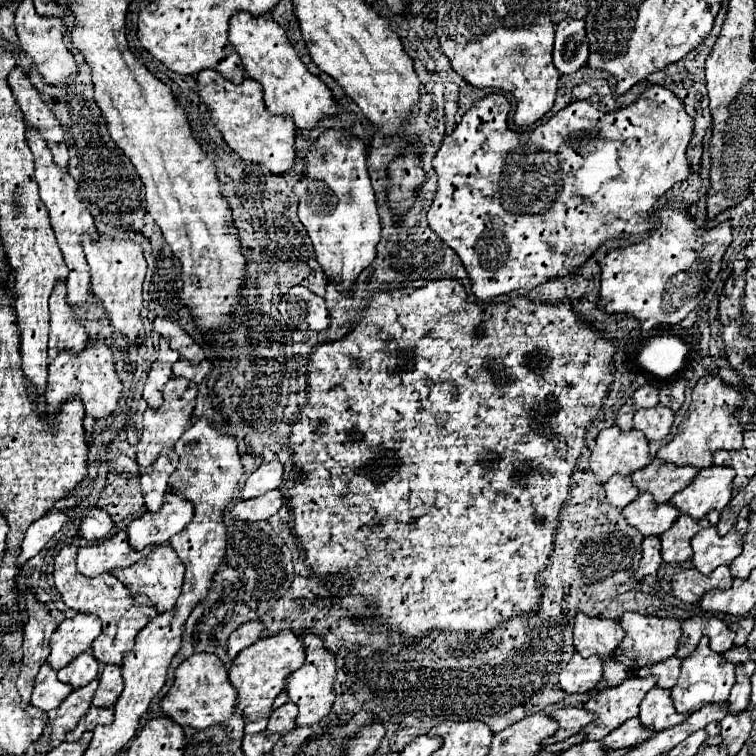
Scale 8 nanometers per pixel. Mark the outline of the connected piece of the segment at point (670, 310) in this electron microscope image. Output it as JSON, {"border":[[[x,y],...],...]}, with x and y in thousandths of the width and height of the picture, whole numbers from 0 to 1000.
{"border":[[[884,279],[884,295],[873,295],[862,303],[852,319],[807,329],[796,343],[791,406],[802,417],[825,414],[844,422],[849,438],[894,430],[931,396],[966,321],[968,300],[963,292],[944,303],[926,303],[910,279]]]}

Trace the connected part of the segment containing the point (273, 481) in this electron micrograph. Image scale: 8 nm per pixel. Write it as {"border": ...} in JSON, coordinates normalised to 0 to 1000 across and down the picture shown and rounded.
{"border":[[[357,610],[347,612],[328,634],[320,647],[320,660],[336,660],[349,655],[352,649],[368,647],[373,639],[373,612],[370,610]]]}

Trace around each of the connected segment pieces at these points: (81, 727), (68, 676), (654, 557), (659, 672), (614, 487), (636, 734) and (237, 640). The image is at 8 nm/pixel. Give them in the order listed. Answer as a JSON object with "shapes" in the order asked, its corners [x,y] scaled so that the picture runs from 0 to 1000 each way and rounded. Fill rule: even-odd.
{"shapes":[[[[122,935],[106,951],[106,956],[87,972],[87,980],[103,980],[111,967],[122,967],[127,959],[146,959],[146,954],[151,954],[151,938],[148,935],[140,935],[140,938]]],[[[108,864],[90,882],[77,888],[77,898],[85,903],[93,903],[95,911],[106,911],[130,893],[130,885],[132,885],[130,874],[119,864]]],[[[852,710],[849,716],[849,742],[841,755],[841,763],[854,763],[860,758],[868,758],[876,747],[873,737],[873,710]]],[[[886,869],[881,874],[873,874],[870,880],[854,880],[844,888],[847,896],[854,896],[854,893],[868,893],[870,896],[870,909],[876,911],[886,911],[894,901],[897,901],[897,893],[899,893],[899,880],[902,874],[897,869]]],[[[807,631],[802,639],[802,657],[804,663],[812,668],[812,671],[820,671],[825,673],[831,665],[839,663],[839,657],[847,652],[844,644],[839,644],[839,639],[833,636],[833,631]]],[[[844,948],[841,951],[831,951],[825,959],[820,959],[817,964],[812,964],[807,972],[802,972],[796,978],[796,983],[804,991],[820,991],[820,988],[839,988],[847,985],[849,980],[854,980],[854,975],[862,975],[868,970],[868,964],[854,964]]],[[[333,819],[323,827],[317,827],[312,835],[307,835],[304,848],[302,848],[302,866],[310,872],[320,858],[325,858],[328,853],[339,851],[344,843],[349,840],[349,827],[344,819]]]]}

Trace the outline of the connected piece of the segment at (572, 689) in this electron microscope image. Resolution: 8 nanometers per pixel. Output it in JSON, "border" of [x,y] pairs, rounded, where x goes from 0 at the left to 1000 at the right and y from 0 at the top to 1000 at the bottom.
{"border":[[[759,864],[754,877],[741,890],[741,906],[743,906],[743,911],[749,917],[778,917],[778,914],[783,914],[791,906],[794,896],[796,896],[796,872],[794,869],[772,872],[767,864]]]}

